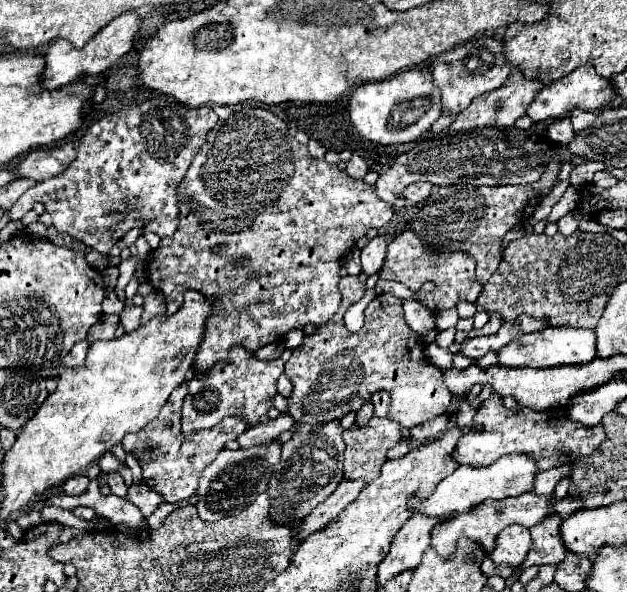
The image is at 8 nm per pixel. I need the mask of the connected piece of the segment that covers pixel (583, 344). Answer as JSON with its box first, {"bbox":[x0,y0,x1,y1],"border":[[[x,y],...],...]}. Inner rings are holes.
{"bbox":[496,327,596,367],"border":[[[546,327],[544,331],[534,331],[528,335],[520,335],[516,343],[508,343],[496,351],[498,363],[504,367],[556,367],[556,365],[584,365],[596,357],[596,335],[590,329],[574,329],[574,327]]]}

